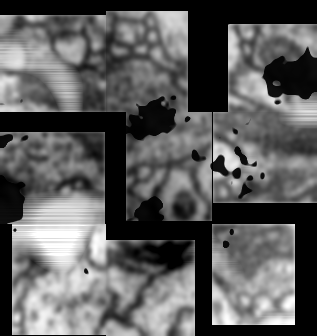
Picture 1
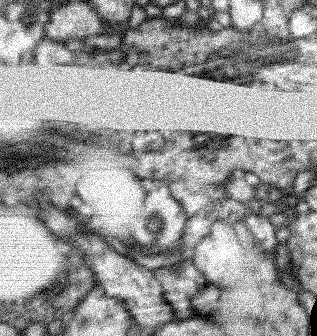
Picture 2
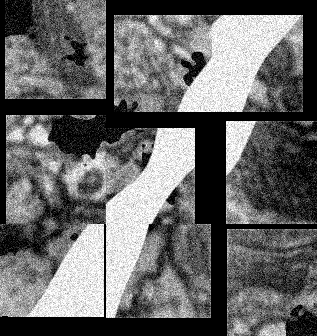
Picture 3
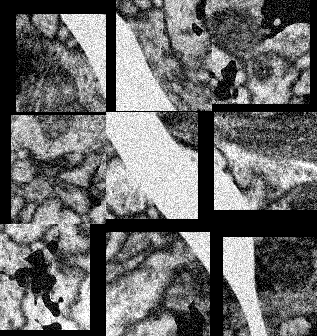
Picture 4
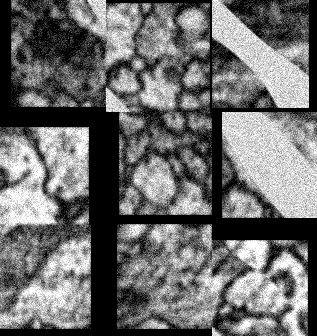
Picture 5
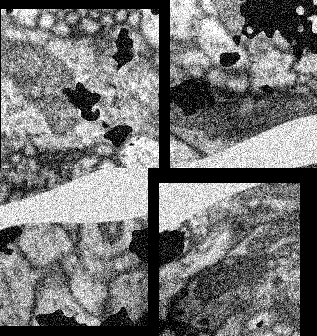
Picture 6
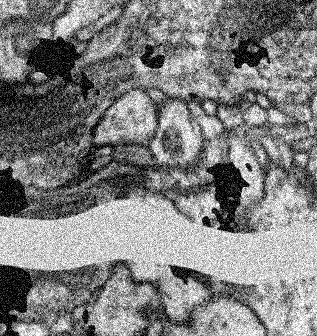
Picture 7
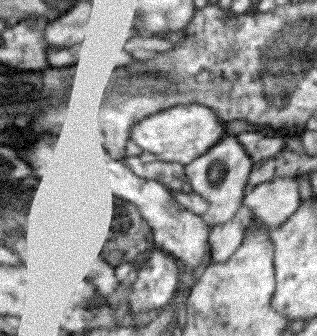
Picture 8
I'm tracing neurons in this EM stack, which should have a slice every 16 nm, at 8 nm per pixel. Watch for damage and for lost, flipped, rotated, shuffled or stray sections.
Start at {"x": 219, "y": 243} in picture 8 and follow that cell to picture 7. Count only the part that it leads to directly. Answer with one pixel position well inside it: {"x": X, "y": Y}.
{"x": 203, "y": 209}

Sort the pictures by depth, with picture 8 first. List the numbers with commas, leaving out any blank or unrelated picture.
8, 6, 5, 4, 2, 1, 3, 7

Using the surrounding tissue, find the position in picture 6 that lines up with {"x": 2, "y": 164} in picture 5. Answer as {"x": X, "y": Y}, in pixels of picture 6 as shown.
{"x": 101, "y": 295}

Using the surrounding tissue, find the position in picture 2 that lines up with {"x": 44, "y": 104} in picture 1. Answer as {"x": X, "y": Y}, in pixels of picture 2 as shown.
{"x": 274, "y": 64}

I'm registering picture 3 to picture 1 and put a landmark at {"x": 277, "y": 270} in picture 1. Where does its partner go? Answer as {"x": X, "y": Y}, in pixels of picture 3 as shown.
{"x": 261, "y": 297}

